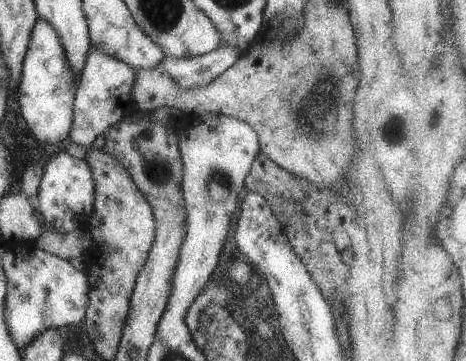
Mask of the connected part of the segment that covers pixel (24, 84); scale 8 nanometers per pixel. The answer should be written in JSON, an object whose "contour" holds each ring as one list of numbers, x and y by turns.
{"contour":[[39,16,31,28,21,65,21,77,16,87,16,103,30,133,38,141,50,145,68,142,77,77,66,60,64,47,60,44,55,30]]}

